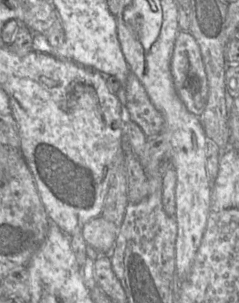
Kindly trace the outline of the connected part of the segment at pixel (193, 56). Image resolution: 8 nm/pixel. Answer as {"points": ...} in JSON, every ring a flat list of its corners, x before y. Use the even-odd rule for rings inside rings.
{"points":[[179,31,171,58,176,92,187,110,200,117,207,104,208,80,200,48,189,31]]}

